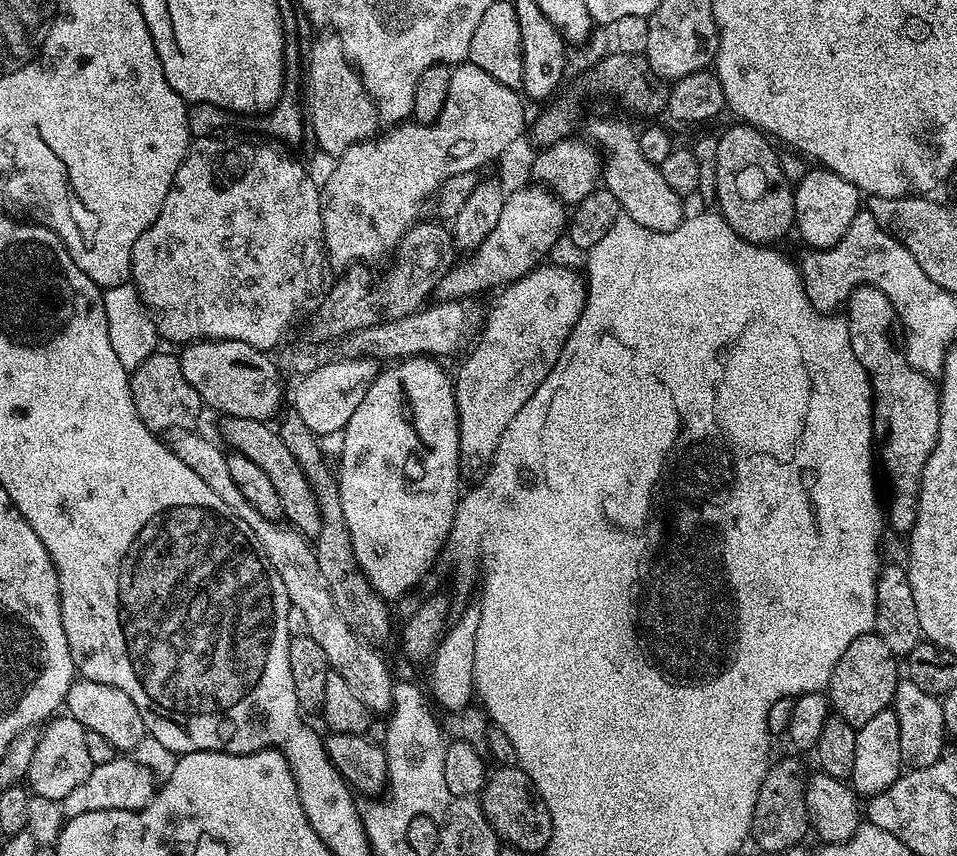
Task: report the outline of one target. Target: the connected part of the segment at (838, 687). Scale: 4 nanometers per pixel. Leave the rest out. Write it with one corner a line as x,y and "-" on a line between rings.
875,634
859,636
846,646
842,658
838,658
838,666
834,666
834,674
830,678
826,695
831,711
850,724
852,728
861,728
882,710
890,707
896,683
902,679
902,672
896,669
898,657

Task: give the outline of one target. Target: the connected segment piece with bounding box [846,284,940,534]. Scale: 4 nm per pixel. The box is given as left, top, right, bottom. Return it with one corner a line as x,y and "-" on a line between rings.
868,284
855,288
848,296
846,319
850,330
850,346
854,346
854,354
858,362
862,362
872,382
874,452
879,467
880,464
884,467
884,476
888,479
886,524
889,529
907,534
916,521
922,470
938,438
940,390
933,377
908,364
902,336
898,331
896,311
882,290

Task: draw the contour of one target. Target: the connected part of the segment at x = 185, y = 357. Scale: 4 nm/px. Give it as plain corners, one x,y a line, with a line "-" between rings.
194,340
183,345
178,355
186,382
198,391
200,401
207,409
210,407
223,416
262,422
279,415
282,380
269,353
237,340

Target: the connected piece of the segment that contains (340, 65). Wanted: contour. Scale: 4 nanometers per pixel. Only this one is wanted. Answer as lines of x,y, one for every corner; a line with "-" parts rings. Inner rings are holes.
321,31
321,36
313,42
312,48
306,52
306,112
310,117
310,136
316,139
316,144
331,158
338,158
350,146
363,140
371,140
377,135
380,115
376,113
376,103
372,95
364,89
360,75
356,73
352,63
342,50
342,42
331,31

